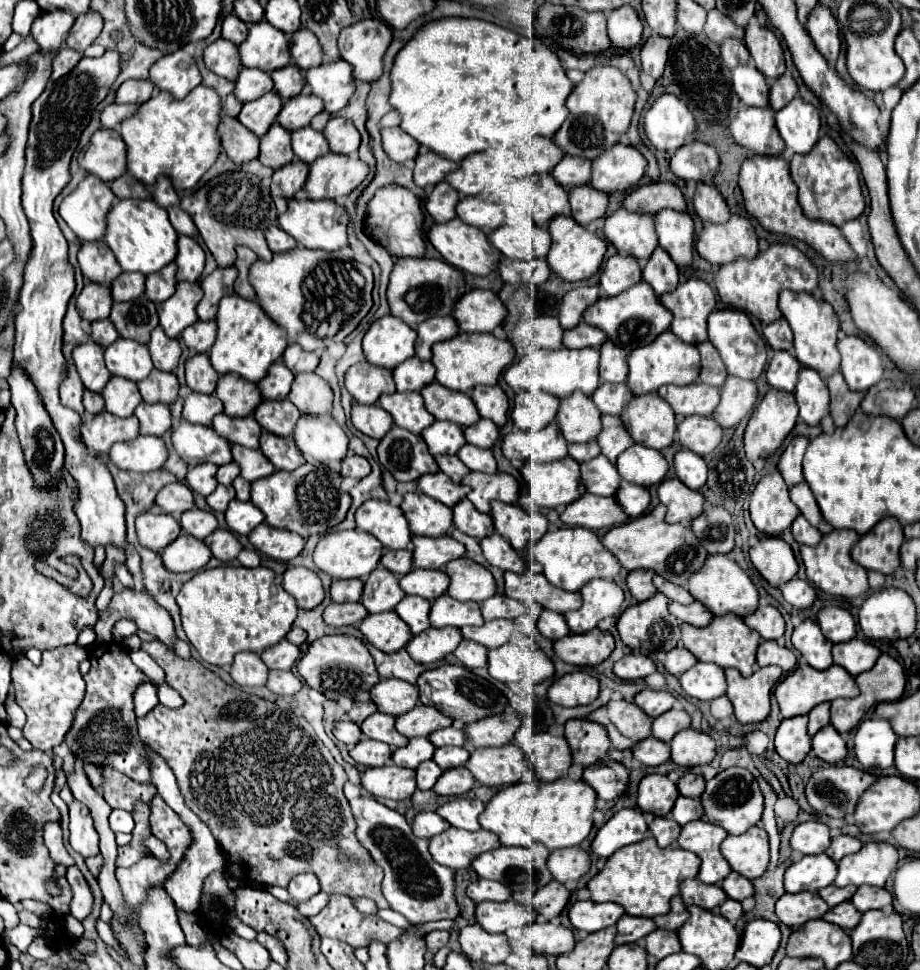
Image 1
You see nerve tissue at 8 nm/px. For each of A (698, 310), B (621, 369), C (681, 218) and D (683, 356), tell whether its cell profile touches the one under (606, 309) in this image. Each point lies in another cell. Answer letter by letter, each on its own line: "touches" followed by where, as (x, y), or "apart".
A: touches (667, 309)
B: touches (618, 345)
C: apart
D: touches (650, 341)

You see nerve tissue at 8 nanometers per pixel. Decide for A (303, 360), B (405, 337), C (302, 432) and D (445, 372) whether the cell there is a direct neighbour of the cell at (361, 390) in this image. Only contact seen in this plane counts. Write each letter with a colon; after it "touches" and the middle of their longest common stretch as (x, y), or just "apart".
A: apart
B: touches (378, 365)
C: apart
D: apart

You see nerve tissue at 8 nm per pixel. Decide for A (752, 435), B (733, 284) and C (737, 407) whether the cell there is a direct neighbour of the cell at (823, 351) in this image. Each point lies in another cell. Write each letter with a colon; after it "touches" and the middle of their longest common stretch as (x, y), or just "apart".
A: apart
B: touches (796, 291)
C: apart

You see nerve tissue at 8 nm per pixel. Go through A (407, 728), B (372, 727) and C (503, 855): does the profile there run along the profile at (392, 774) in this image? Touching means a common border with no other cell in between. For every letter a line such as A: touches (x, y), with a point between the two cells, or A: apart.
A: apart
B: apart
C: apart

